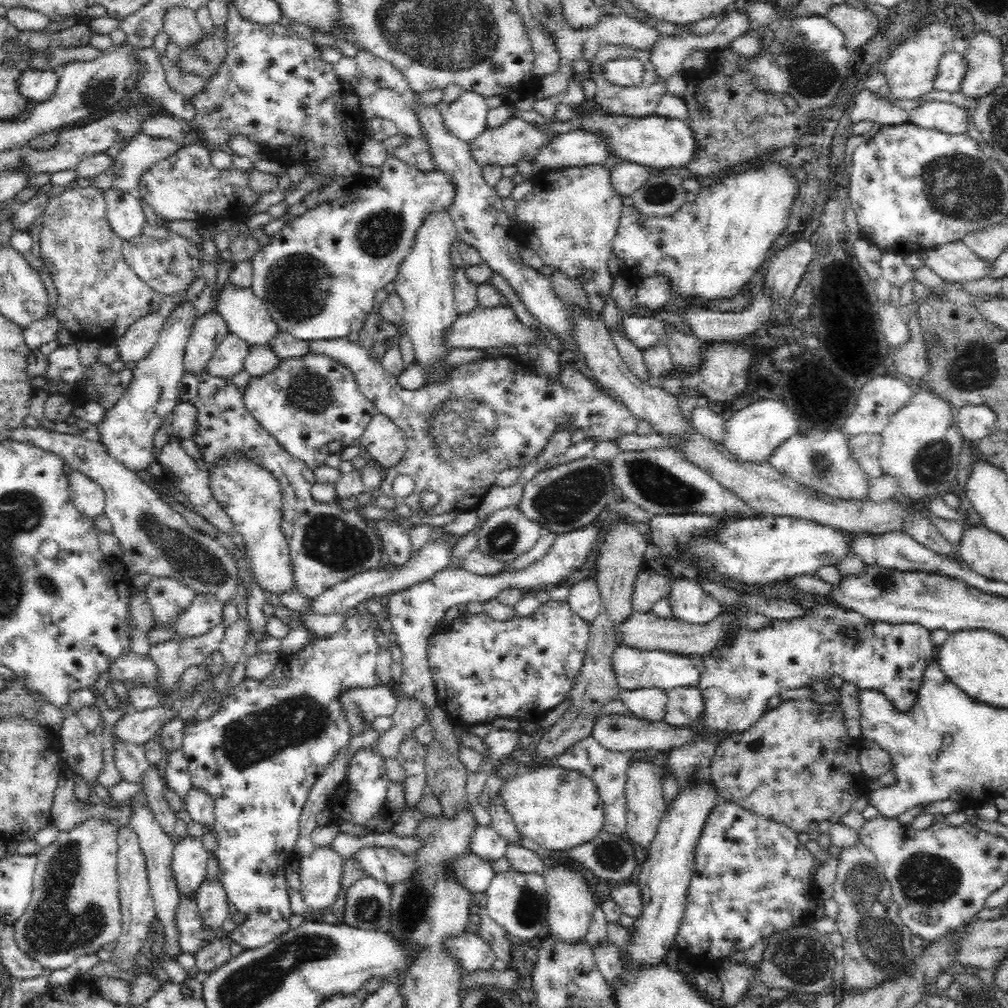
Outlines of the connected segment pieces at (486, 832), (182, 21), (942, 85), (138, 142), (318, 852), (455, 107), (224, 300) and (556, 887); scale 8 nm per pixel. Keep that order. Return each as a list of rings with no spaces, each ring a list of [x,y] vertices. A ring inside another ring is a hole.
[[[476,825],[468,836],[468,849],[470,854],[478,855],[478,858],[493,863],[506,854],[508,840],[498,834],[497,830],[490,826]]]
[[[174,7],[166,11],[163,31],[169,36],[169,40],[180,48],[180,51],[192,48],[205,35],[196,21],[195,13],[182,7]]]
[[[953,48],[942,54],[938,60],[938,72],[934,76],[934,89],[940,92],[959,92],[962,78],[966,75],[966,62],[963,53]]]
[[[138,133],[119,152],[114,161],[112,189],[136,193],[141,177],[153,166],[182,147],[182,140],[153,138]]]
[[[330,846],[316,847],[312,854],[301,858],[301,894],[312,910],[328,910],[341,888],[345,860]]]
[[[462,91],[454,102],[440,105],[439,112],[448,132],[468,144],[487,131],[488,105],[477,92]]]
[[[223,286],[216,300],[216,312],[224,319],[230,333],[245,340],[251,347],[269,347],[280,332],[264,303],[251,288]]]
[[[560,863],[551,869],[546,868],[543,874],[548,901],[547,936],[570,945],[587,942],[586,935],[594,912],[594,895],[589,891],[585,878],[574,872],[570,866]]]

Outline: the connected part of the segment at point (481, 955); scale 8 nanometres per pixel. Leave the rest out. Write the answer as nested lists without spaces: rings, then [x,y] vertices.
[[[460,932],[458,936],[442,936],[444,953],[450,955],[460,972],[469,974],[477,970],[493,968],[497,959],[490,945],[480,936],[468,932]]]

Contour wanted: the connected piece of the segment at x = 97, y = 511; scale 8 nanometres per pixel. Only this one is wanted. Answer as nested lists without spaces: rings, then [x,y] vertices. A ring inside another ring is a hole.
[[[72,471],[68,480],[71,501],[84,516],[94,520],[104,513],[105,494],[98,483],[78,471]]]

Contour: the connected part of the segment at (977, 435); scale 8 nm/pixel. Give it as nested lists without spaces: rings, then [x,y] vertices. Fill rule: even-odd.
[[[967,405],[959,408],[957,427],[964,440],[979,441],[991,434],[996,426],[997,414],[993,408]]]

